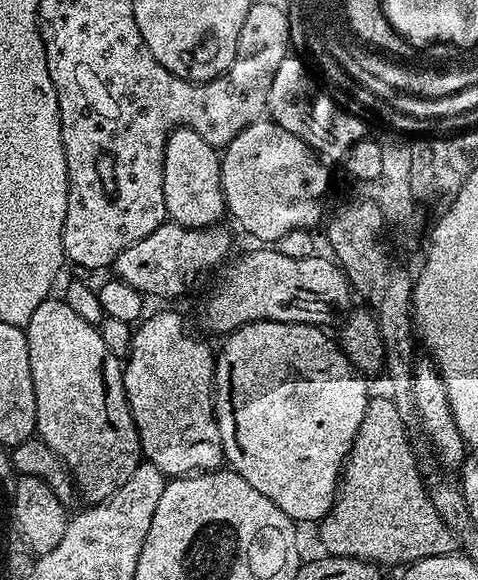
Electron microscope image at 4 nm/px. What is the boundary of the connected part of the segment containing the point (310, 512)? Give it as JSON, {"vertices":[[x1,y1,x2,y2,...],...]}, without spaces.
{"vertices":[[247,323,231,332,214,355,216,424,225,464,300,525,324,519,336,504,344,463,370,398,369,380,348,360,339,342,324,331,323,326,310,323]]}

